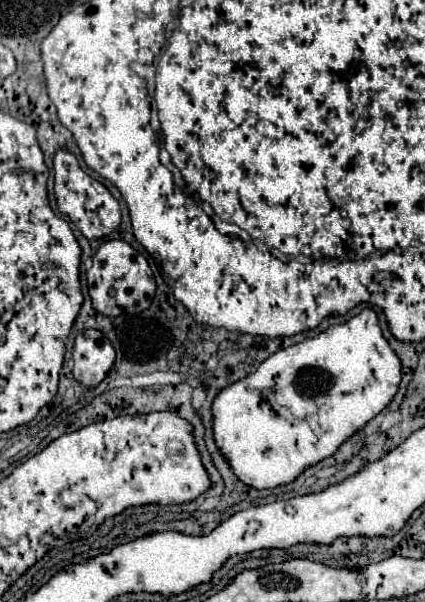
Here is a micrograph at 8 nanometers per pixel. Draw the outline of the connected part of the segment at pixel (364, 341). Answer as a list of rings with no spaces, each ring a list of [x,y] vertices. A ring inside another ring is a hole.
[[[366,308],[346,324],[278,350],[256,372],[222,388],[212,402],[214,442],[242,484],[256,490],[288,484],[304,468],[332,456],[346,438],[390,404],[398,392],[400,368],[398,356],[382,336],[376,312]]]

